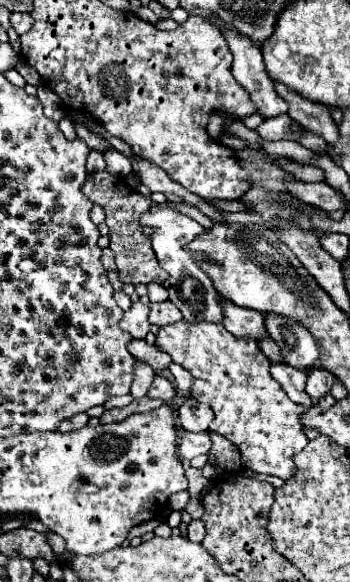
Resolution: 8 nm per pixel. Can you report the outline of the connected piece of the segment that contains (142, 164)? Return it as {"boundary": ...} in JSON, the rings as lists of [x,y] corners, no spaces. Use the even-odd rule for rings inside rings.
{"boundary":[[[130,156],[128,158],[132,164],[132,170],[140,176],[140,182],[150,190],[150,192],[162,192],[166,194],[168,200],[172,202],[186,202],[192,204],[196,208],[200,208],[208,218],[212,218],[214,222],[224,222],[222,212],[210,204],[206,204],[202,198],[198,198],[196,194],[184,190],[180,184],[176,184],[174,180],[168,178],[168,174],[164,174],[162,168],[158,168],[156,164],[140,158],[140,156]]]}

